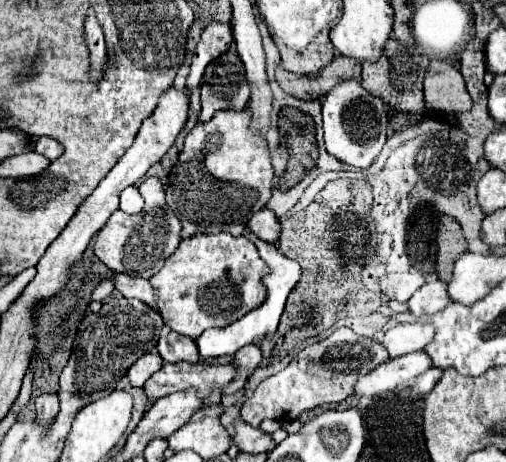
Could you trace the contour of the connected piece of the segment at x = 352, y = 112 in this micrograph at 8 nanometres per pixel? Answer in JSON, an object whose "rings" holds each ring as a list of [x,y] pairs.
{"rings":[[[343,80],[321,100],[325,148],[331,156],[355,168],[367,168],[379,156],[387,140],[387,108],[381,98],[369,94],[361,82]]]}

